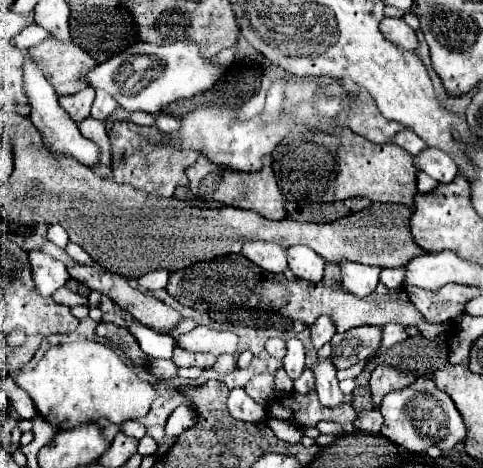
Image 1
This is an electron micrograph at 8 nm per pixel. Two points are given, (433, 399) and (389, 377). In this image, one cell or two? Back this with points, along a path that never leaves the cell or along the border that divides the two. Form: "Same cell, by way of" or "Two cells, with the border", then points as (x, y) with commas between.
Two cells, with the border (379, 409), (384, 396), (390, 394), (390, 392), (399, 392), (404, 388), (410, 387), (421, 377)

